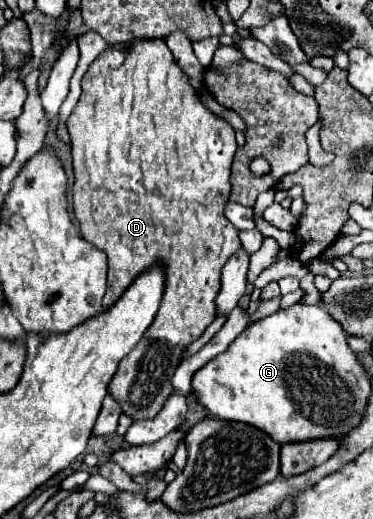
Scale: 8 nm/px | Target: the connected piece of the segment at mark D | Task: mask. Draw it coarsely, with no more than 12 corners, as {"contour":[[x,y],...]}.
{"contour":[[164,39],[110,45],[70,133],[108,309],[166,265],[110,393],[150,419],[216,319],[236,131]]}

